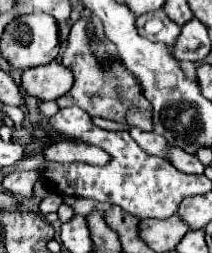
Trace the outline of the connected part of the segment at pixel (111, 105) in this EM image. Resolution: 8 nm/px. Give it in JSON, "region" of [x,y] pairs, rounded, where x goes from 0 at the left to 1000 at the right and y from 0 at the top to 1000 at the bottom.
{"region":[[[387,63],[330,119],[321,142],[321,190],[292,221],[292,253],[321,261],[349,292],[349,340],[292,379],[274,387],[274,419],[311,427],[311,419],[368,419],[396,443],[415,443],[425,458],[472,458],[500,474],[538,474],[538,482],[575,482],[604,498],[642,498],[660,514],[717,514],[717,427],[708,403],[689,395],[660,324],[642,316],[642,300],[623,300],[623,285],[604,285],[585,269],[585,253],[566,253],[557,237],[509,229],[481,261],[481,245],[462,237],[462,221],[434,206],[434,174],[425,174],[425,126],[415,126],[415,71]]]}

